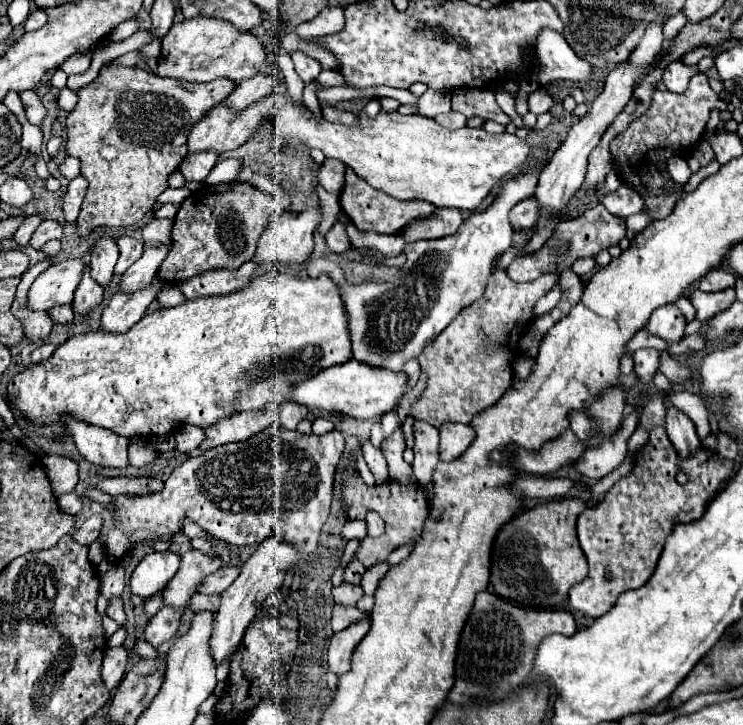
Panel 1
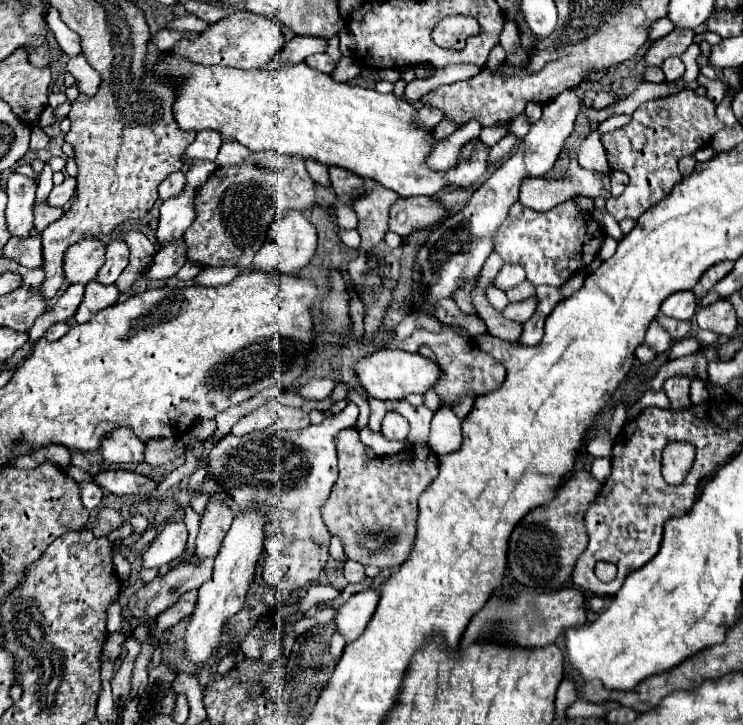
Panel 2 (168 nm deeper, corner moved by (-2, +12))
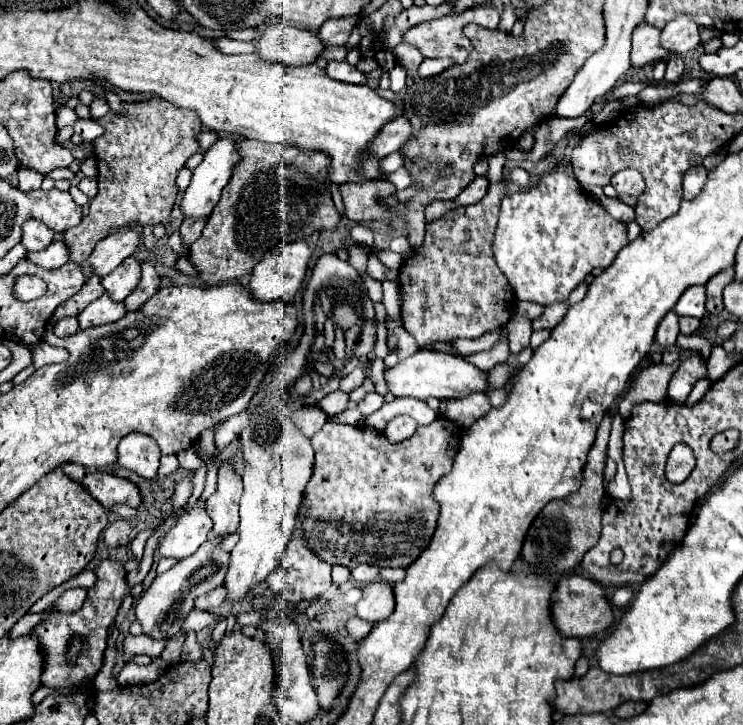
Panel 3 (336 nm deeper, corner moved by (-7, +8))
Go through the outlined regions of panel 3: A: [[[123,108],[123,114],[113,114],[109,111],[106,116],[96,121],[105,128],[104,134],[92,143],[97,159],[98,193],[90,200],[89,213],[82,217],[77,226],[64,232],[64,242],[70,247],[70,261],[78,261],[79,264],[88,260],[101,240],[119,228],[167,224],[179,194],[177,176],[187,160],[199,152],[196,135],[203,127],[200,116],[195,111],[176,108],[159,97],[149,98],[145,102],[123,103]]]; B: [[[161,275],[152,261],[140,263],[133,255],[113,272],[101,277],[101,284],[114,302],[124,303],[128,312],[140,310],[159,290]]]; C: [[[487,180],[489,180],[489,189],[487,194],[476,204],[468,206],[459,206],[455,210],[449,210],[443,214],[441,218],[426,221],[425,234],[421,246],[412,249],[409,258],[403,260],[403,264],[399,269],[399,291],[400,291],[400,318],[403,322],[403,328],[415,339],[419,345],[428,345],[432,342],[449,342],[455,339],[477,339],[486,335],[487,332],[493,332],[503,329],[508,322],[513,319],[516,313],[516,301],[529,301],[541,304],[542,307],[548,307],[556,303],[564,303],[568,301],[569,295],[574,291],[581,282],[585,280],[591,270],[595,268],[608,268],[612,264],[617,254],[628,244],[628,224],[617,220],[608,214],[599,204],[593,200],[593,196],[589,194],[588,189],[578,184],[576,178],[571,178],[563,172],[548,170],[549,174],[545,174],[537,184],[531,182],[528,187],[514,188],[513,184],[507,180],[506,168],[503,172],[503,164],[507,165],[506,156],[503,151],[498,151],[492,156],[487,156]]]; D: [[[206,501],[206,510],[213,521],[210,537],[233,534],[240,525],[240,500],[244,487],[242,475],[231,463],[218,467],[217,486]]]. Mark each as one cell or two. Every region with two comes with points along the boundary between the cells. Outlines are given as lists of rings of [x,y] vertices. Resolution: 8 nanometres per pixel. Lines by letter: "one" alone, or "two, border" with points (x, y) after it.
A: one
B: two, border (140, 263), (141, 274), (139, 283), (124, 302)
C: two, border (513, 187), (500, 203), (492, 249), (497, 267), (510, 283), (516, 300)
D: one

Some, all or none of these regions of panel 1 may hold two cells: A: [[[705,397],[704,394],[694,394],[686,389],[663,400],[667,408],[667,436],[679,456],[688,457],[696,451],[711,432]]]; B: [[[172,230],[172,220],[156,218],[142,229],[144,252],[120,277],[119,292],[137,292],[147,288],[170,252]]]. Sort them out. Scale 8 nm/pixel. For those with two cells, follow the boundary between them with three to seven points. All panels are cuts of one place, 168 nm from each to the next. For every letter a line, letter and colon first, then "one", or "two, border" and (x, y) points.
A: two, border (666, 407), (674, 405), (681, 409), (691, 419), (695, 428), (695, 434), (701, 440)
B: two, border (143, 245), (145, 243), (166, 243), (170, 247)

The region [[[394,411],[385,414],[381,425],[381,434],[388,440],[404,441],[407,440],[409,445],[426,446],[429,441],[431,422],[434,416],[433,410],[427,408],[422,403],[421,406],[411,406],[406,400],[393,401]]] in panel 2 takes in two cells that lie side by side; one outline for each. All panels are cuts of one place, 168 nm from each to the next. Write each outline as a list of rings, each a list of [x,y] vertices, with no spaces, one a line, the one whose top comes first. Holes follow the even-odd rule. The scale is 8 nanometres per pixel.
[[[406,400],[393,401],[394,411],[402,415],[409,423],[407,441],[409,445],[426,446],[429,441],[433,410],[422,403],[421,406],[411,406]]]
[[[396,411],[385,414],[381,425],[381,434],[388,440],[404,441],[407,440],[409,433],[409,423],[402,415]]]

